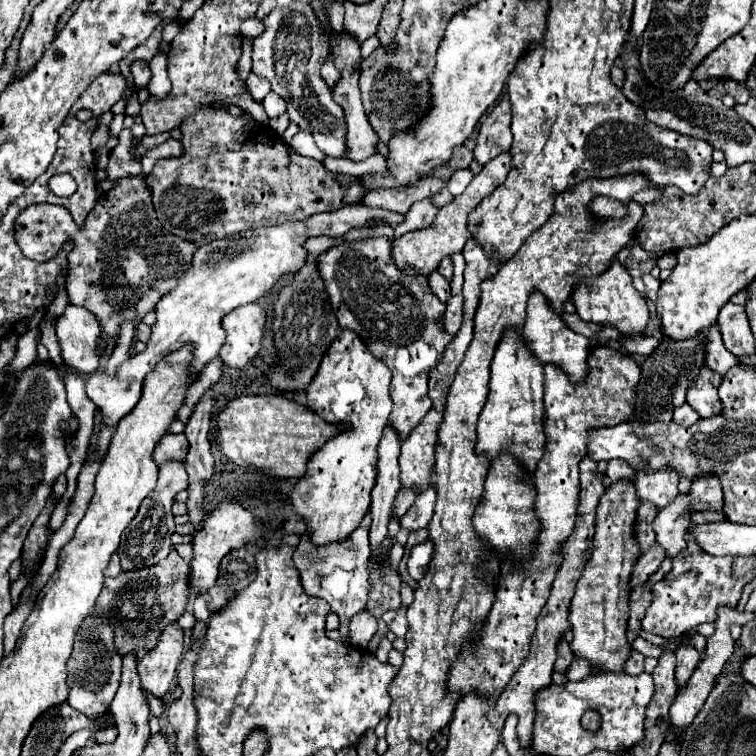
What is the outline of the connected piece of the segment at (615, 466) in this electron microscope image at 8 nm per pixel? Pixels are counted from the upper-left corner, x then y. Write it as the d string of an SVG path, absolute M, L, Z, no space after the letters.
M618 458L608 460L606 478L608 478L610 482L618 482L618 480L634 480L634 478L636 478L634 474L636 474L636 472L630 468L630 464L628 464L628 462L618 460Z

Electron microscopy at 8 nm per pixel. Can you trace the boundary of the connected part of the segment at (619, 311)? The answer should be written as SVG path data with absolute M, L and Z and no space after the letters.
M612 262L612 266L602 272L596 278L584 280L580 288L572 294L572 302L576 304L578 316L586 322L594 322L600 326L614 326L622 336L638 336L644 332L648 324L648 306L642 294L632 286L632 276L620 268L618 262Z

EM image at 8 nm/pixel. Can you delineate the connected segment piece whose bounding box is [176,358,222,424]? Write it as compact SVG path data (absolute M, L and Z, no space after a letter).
M214 358L214 360L208 364L208 368L204 368L204 372L200 374L200 378L190 386L182 408L176 412L176 418L178 418L180 422L186 424L186 422L190 420L190 416L192 416L198 400L202 398L202 394L204 394L210 386L214 386L214 384L220 380L220 376L222 376L222 364L220 364L218 358Z

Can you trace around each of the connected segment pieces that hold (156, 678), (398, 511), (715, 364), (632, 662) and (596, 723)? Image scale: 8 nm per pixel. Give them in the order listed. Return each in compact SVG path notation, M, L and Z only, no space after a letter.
M178 622L164 626L156 648L148 650L140 660L140 664L144 664L138 668L142 688L152 696L164 696L176 678L176 668L184 652L184 630Z
M400 488L400 492L396 494L396 504L392 508L392 514L396 514L396 518L404 516L404 512L412 506L416 498L416 492L408 492L408 488Z
M714 324L714 326L708 330L706 338L708 338L708 344L706 344L706 366L710 366L714 372L724 374L724 372L730 370L734 364L738 364L738 360L724 348L722 334L720 334L718 324Z
M634 650L624 670L626 670L630 676L638 676L638 674L642 674L642 672L644 672L644 656L642 656L640 652Z
M586 710L582 716L582 728L588 732L596 732L600 728L600 714L596 710Z

